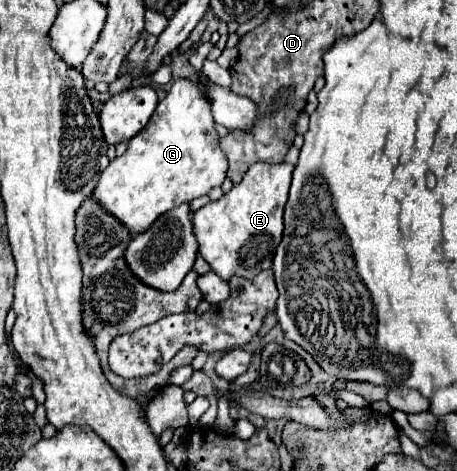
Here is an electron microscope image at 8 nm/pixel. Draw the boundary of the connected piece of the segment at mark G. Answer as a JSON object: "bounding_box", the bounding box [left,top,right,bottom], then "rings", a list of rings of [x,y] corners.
{"bounding_box":[91,79,225,235],"rings":[[[177,79],[147,127],[129,141],[125,155],[107,165],[91,193],[93,201],[125,225],[131,235],[147,231],[163,213],[207,195],[225,181],[225,155],[217,147],[219,135],[213,129],[209,101],[199,91],[197,83]]]}

